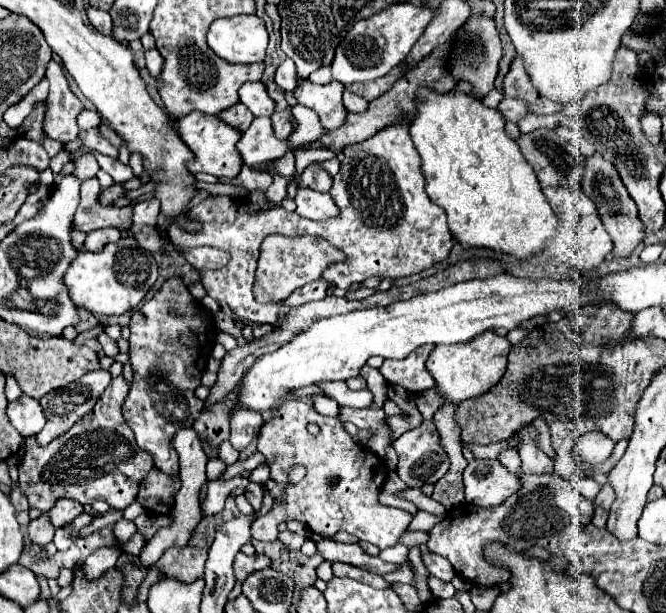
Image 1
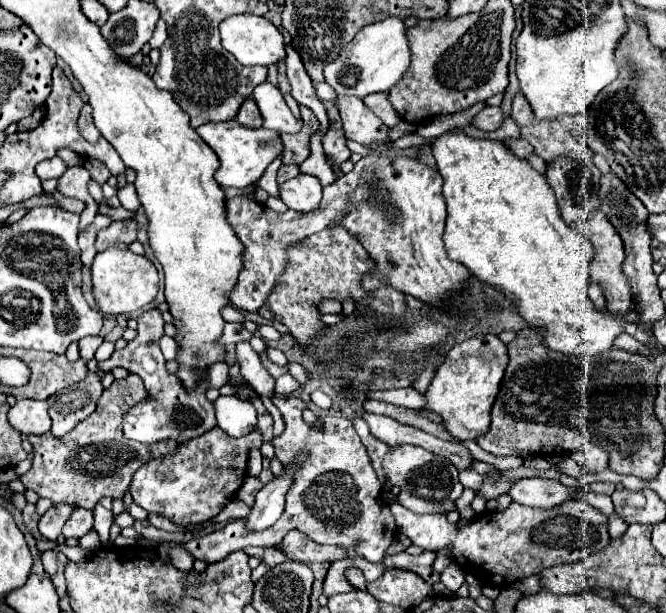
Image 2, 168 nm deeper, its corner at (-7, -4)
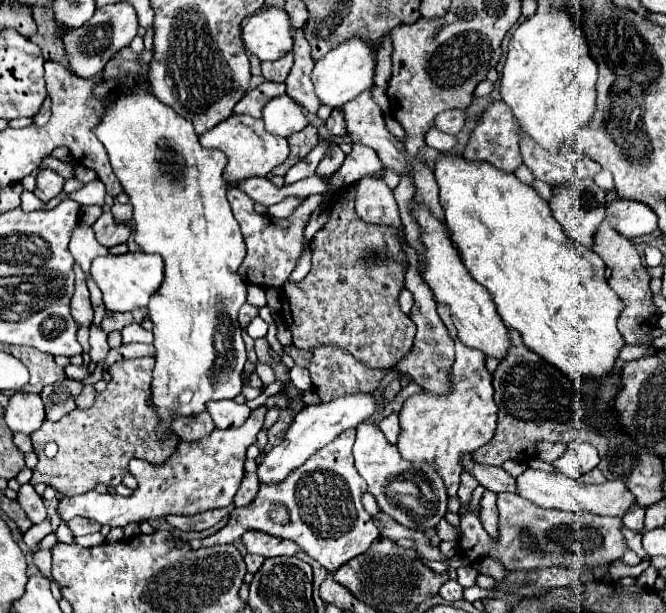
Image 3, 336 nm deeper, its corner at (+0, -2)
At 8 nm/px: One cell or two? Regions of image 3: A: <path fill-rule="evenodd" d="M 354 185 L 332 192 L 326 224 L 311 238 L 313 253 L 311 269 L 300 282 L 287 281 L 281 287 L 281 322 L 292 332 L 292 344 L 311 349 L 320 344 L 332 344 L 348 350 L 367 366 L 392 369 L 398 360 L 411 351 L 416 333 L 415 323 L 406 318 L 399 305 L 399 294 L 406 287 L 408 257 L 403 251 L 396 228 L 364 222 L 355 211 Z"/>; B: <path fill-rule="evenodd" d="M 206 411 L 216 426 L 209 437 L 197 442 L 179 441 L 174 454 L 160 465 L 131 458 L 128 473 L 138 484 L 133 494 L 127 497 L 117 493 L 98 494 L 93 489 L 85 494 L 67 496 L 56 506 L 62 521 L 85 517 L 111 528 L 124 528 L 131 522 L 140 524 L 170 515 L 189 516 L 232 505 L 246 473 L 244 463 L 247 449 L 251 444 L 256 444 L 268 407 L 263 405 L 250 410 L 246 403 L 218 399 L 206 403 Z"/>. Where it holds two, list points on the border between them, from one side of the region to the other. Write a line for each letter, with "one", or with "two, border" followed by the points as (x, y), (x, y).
A: one
B: two, border (251, 410), (241, 425), (216, 429)

